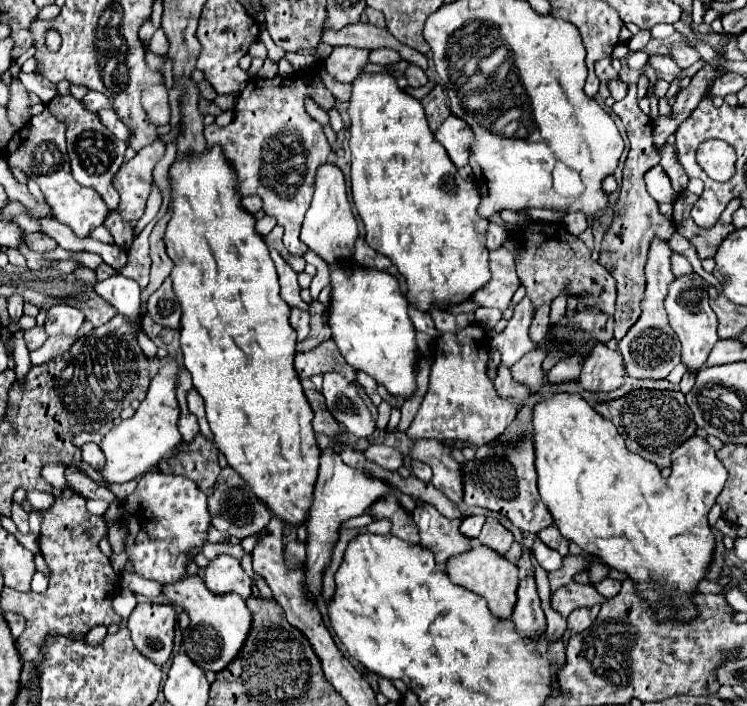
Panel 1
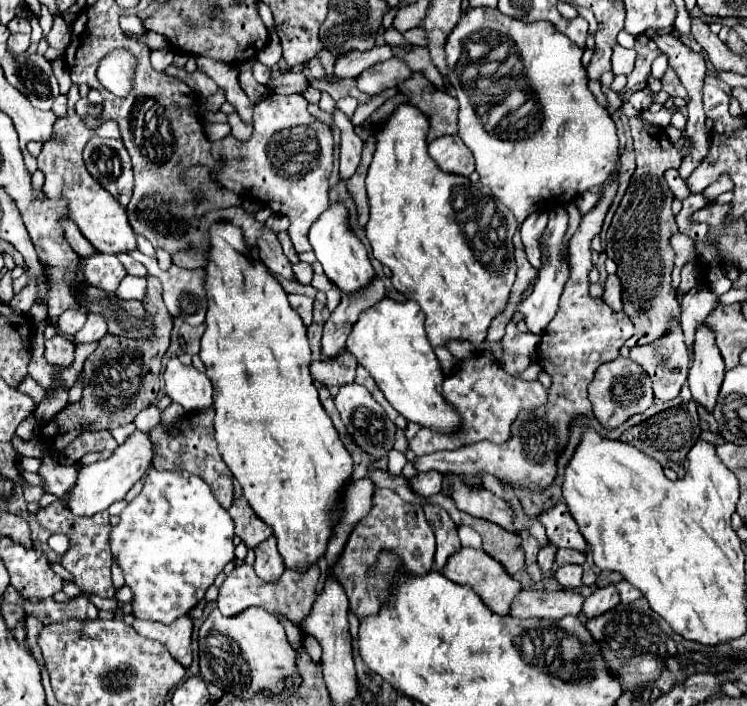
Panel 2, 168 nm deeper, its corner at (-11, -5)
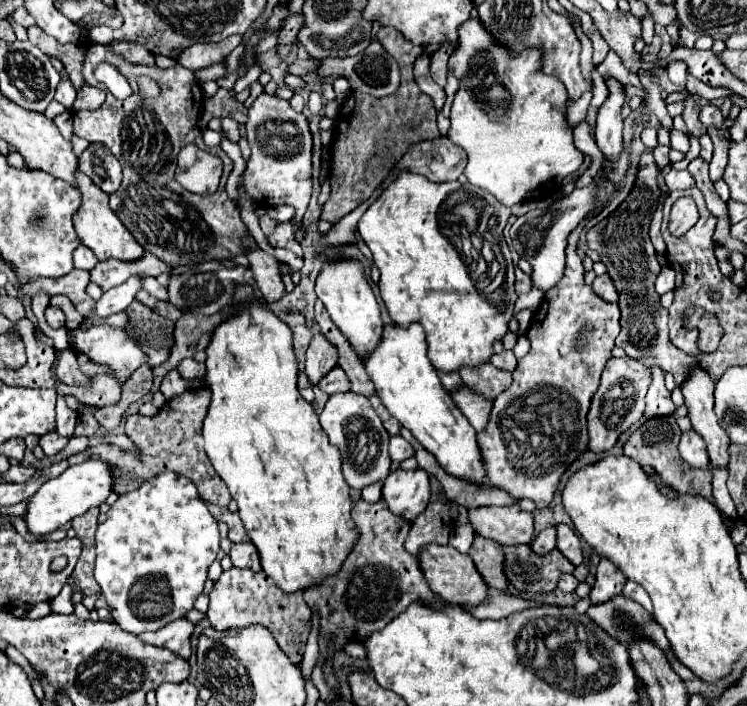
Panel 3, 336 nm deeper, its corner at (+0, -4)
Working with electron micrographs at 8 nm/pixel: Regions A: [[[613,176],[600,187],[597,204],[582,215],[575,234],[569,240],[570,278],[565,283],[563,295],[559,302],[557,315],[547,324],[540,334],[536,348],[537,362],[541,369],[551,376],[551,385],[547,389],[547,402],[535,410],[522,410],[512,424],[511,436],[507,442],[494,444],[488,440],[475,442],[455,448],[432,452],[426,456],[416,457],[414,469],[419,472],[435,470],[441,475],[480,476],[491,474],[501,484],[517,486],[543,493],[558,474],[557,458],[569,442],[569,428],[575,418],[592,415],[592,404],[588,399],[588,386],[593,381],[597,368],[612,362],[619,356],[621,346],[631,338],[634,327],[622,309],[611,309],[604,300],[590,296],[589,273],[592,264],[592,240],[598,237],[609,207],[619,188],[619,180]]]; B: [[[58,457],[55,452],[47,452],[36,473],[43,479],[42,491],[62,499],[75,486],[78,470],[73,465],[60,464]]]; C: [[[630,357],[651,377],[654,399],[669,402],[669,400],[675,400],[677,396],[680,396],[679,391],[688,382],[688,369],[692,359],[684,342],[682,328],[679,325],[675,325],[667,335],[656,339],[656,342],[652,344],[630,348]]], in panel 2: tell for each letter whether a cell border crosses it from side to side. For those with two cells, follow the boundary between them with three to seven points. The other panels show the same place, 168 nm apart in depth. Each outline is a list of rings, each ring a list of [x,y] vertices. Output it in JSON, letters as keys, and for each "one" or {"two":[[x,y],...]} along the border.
{"A":"one","B":"one","C":"one"}

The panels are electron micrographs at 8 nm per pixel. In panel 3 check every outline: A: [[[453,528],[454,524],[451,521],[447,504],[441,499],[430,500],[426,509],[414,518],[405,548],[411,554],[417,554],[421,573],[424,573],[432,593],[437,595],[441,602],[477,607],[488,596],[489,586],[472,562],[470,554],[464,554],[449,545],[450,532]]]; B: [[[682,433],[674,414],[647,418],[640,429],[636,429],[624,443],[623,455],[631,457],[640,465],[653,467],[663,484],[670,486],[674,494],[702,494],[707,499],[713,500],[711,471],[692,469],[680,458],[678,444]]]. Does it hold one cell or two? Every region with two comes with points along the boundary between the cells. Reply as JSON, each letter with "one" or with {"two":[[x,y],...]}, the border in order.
{"A":{"two":[[448,544],[431,543],[417,554]]},"B":"one"}

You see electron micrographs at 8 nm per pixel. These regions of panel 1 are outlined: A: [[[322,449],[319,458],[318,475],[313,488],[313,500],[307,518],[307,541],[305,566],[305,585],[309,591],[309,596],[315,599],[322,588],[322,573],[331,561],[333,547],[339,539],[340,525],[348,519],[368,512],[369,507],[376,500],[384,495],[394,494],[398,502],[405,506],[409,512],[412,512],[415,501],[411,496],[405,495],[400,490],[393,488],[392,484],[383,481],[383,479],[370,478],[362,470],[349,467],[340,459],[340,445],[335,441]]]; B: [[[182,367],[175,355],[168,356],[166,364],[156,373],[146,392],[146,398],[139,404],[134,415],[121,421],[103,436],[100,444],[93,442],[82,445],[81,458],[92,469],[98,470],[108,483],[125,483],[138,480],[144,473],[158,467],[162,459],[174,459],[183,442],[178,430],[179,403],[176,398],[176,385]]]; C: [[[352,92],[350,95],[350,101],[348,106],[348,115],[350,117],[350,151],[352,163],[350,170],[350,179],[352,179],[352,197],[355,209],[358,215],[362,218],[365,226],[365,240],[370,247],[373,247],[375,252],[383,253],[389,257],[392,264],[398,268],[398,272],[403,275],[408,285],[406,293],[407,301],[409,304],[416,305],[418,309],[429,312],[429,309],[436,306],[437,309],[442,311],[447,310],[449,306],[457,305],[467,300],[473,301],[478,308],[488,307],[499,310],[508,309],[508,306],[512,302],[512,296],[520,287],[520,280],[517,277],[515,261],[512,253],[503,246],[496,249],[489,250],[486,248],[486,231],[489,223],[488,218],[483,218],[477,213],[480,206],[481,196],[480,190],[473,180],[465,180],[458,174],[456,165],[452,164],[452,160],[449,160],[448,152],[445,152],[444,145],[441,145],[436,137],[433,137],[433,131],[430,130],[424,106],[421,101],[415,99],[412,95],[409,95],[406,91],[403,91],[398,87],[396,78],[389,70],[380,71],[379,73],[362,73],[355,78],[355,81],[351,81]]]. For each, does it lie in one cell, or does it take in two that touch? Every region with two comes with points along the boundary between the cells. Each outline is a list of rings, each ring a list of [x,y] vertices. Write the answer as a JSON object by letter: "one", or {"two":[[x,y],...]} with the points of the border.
{"A":"one","B":{"two":[[99,444],[98,446],[104,456],[104,464],[100,470]]},"C":{"two":[[489,250],[487,252],[487,264],[490,270],[490,278],[469,299]]}}

